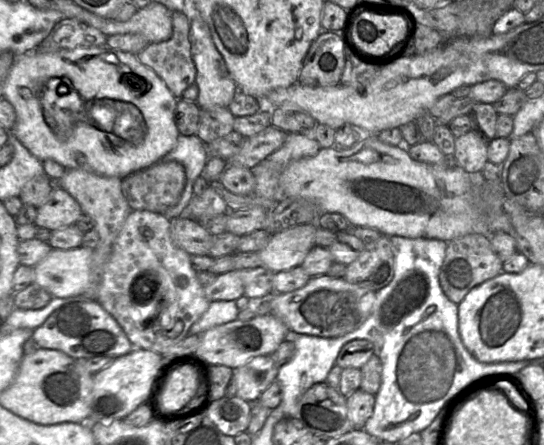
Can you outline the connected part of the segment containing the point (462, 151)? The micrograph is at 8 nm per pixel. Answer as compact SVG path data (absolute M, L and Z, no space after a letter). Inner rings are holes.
M475 130L455 139L453 163L469 173L481 172L488 161L488 144Z

